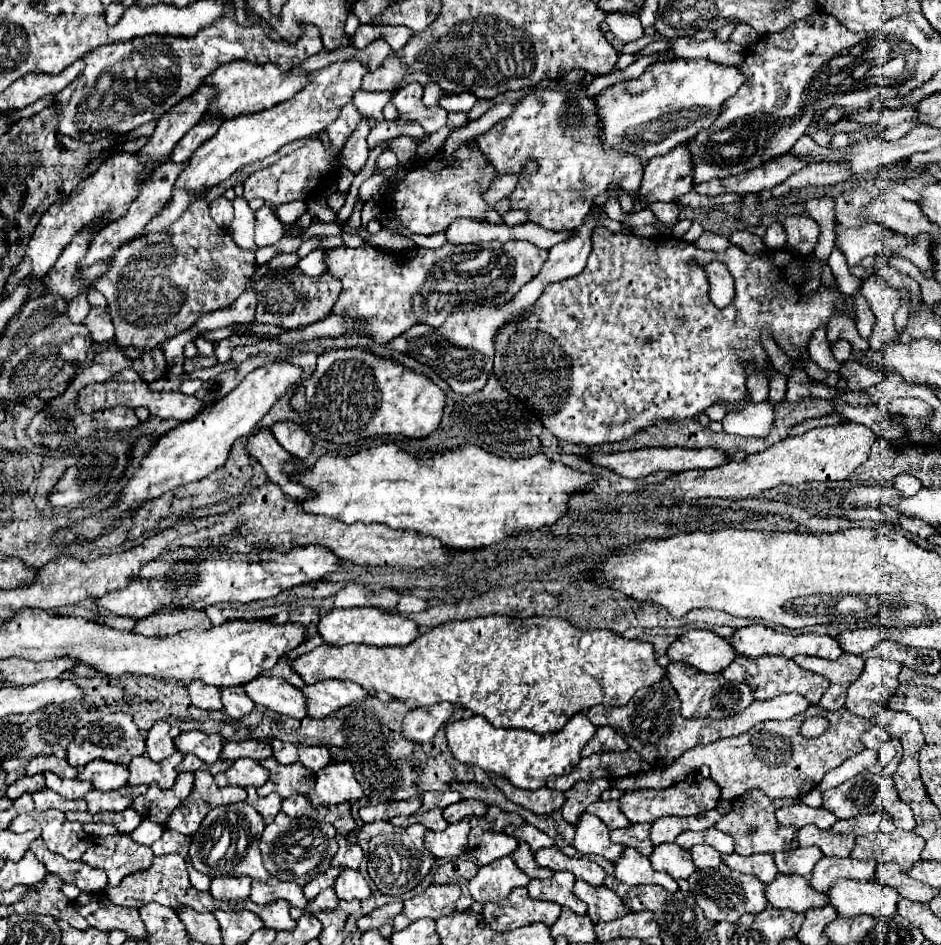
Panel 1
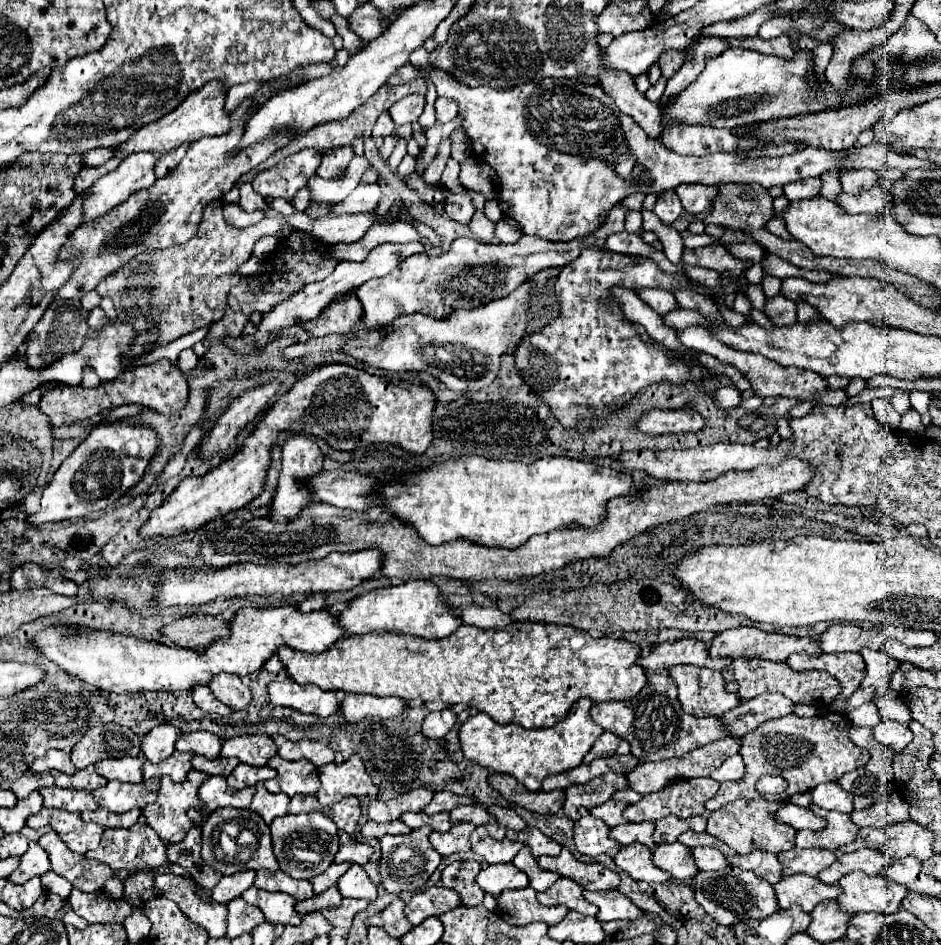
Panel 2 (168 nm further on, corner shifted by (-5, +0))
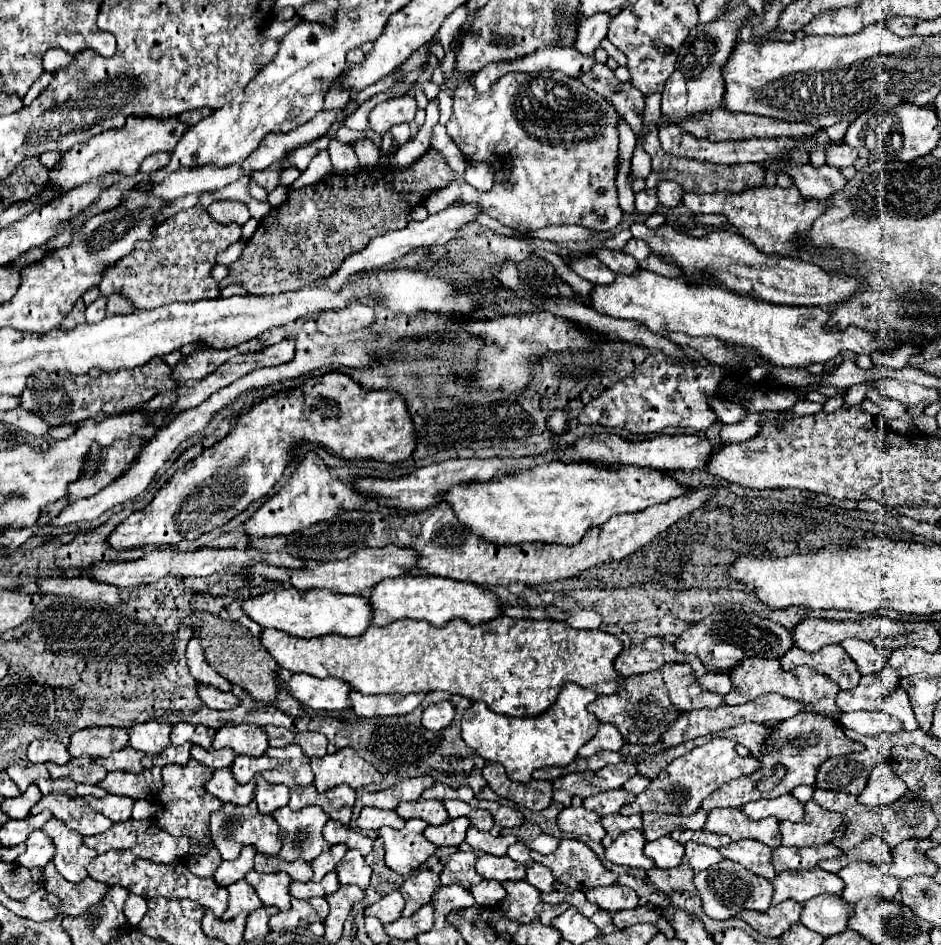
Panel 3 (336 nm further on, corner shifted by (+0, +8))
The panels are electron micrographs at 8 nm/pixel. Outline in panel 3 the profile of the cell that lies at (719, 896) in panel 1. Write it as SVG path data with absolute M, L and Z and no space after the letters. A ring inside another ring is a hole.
M724 859L720 865L714 865L706 871L696 873L694 885L702 897L702 907L704 907L706 915L712 919L730 919L730 917L736 917L744 909L764 913L770 907L770 899L772 899L770 881L766 881L764 877L752 875L742 865L738 865L736 861L730 861L730 859Z

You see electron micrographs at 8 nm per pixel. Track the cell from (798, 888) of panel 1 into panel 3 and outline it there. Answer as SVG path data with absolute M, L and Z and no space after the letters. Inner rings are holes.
M814 867L810 871L804 871L804 869L784 871L784 873L776 875L776 879L772 881L772 887L774 887L772 905L776 905L786 899L804 903L804 901L808 901L816 895L822 895L822 893L840 895L844 889L844 883L840 881L838 875Z

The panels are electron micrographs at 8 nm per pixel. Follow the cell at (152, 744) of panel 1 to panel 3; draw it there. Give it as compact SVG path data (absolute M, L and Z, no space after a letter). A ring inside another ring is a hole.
M146 721L128 729L130 747L144 751L148 755L156 755L170 745L170 725L158 721Z

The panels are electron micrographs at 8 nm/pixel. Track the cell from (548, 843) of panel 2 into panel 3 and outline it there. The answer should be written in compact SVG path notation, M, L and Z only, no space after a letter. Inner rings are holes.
M524 823L516 829L516 835L520 837L520 841L524 841L532 851L538 853L552 853L554 849L558 849L560 839L542 833L542 829L534 823Z

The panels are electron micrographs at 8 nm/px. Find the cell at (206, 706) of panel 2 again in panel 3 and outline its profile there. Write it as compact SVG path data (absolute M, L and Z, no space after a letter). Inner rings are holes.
M200 685L198 693L200 693L200 699L212 709L228 711L228 709L234 709L240 705L240 697L234 695L232 691L220 691L220 689L214 689L210 685Z

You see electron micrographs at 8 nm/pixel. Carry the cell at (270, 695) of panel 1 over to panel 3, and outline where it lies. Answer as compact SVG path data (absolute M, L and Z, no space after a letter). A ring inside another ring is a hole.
M292 675L288 681L290 695L296 697L300 703L312 709L324 709L324 711L342 711L350 709L350 685L342 679L328 677L328 679L316 679L310 675Z

